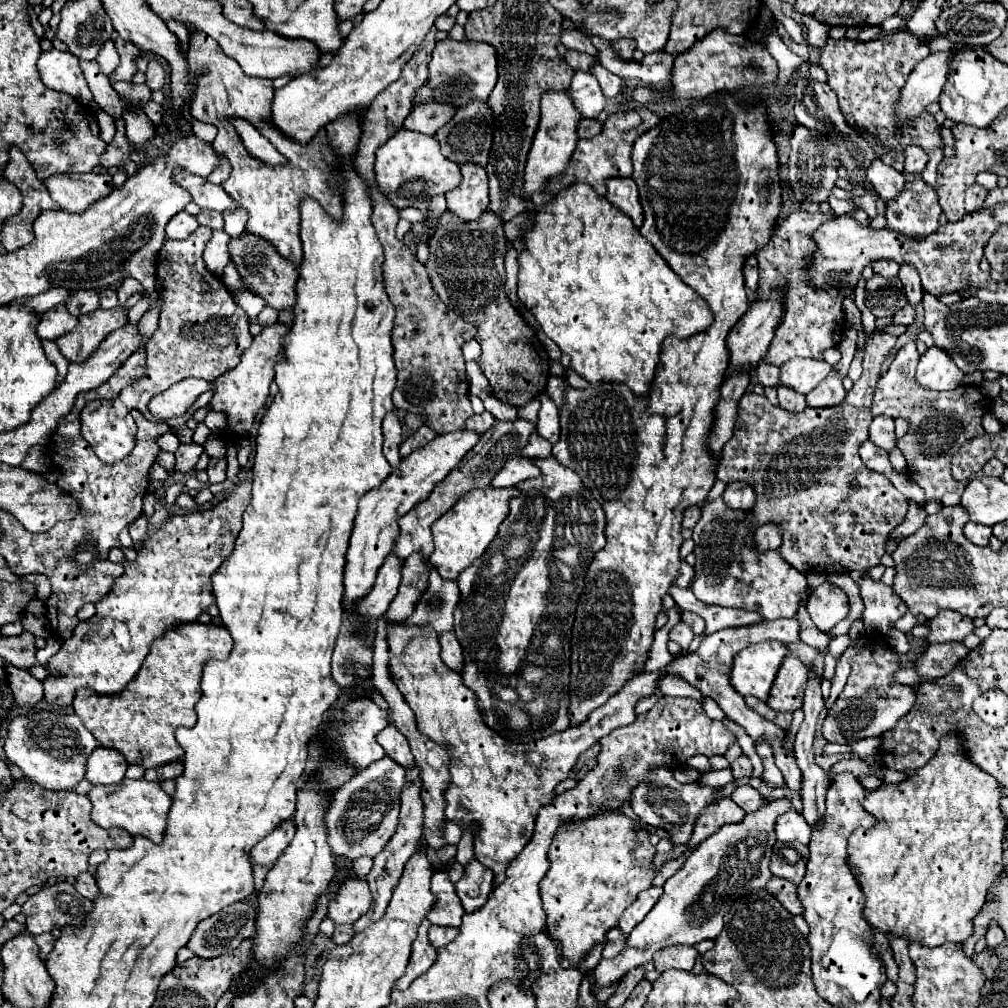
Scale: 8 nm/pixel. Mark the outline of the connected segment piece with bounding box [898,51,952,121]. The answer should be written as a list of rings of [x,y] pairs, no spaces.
[[[936,51],[914,67],[902,89],[902,101],[898,101],[898,121],[916,117],[928,103],[938,101],[950,71],[950,59],[950,51]]]

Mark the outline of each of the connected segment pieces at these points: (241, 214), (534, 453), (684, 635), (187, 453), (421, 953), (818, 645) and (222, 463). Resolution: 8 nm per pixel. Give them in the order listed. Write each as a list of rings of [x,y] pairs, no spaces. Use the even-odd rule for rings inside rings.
[[[236,207],[234,211],[226,211],[226,225],[224,225],[224,231],[230,235],[230,237],[240,237],[246,229],[246,221],[248,221],[248,213],[244,207]]]
[[[532,433],[528,445],[522,449],[522,455],[530,457],[530,459],[534,459],[534,457],[548,457],[550,449],[552,449],[552,445],[548,441],[544,441],[538,433]]]
[[[682,621],[670,629],[670,641],[676,641],[684,651],[686,651],[688,645],[692,643],[692,639],[694,639],[692,629],[690,629],[686,623],[682,623]]]
[[[188,443],[188,445],[180,445],[178,449],[176,449],[176,463],[174,463],[174,469],[176,471],[180,471],[180,473],[190,473],[192,469],[194,469],[194,465],[196,465],[196,461],[198,461],[198,457],[200,457],[200,453],[204,451],[204,447],[200,447],[200,445],[196,445],[196,443]]]
[[[424,919],[422,925],[420,925],[420,929],[418,929],[418,937],[412,943],[412,955],[410,955],[410,963],[406,967],[406,975],[396,985],[396,989],[400,989],[400,991],[408,989],[410,983],[416,977],[420,977],[422,973],[426,973],[432,967],[432,963],[436,961],[436,949],[432,945],[428,945],[428,937],[426,937],[428,927],[430,927],[430,921]]]
[[[806,601],[800,603],[800,609],[796,613],[796,619],[800,623],[800,641],[814,647],[814,649],[826,649],[828,647],[828,635],[818,631],[816,625],[810,621],[810,615],[806,613]]]
[[[226,457],[210,459],[208,477],[210,477],[210,483],[222,483],[226,479]]]

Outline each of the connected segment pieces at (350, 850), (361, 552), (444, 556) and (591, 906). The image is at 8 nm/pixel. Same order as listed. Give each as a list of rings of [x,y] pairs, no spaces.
[[[382,757],[362,769],[356,777],[352,777],[342,791],[334,793],[334,801],[326,813],[328,823],[328,841],[338,859],[354,861],[362,855],[376,857],[386,841],[394,835],[400,797],[398,793],[406,785],[406,771],[402,765],[392,761],[390,757]]]
[[[466,429],[462,433],[448,433],[446,437],[436,437],[432,443],[416,449],[410,457],[402,459],[394,473],[390,473],[390,477],[380,487],[370,489],[370,493],[362,497],[358,505],[358,517],[354,521],[354,533],[350,537],[350,547],[346,553],[342,601],[346,613],[352,613],[352,609],[356,609],[356,603],[372,591],[376,573],[396,543],[398,519],[430,497],[434,485],[438,485],[446,477],[446,473],[450,473],[460,463],[468,449],[478,443],[478,437],[478,433]]]
[[[474,489],[474,493],[466,493],[466,497],[462,497],[454,509],[434,521],[432,533],[436,549],[428,557],[428,563],[440,573],[442,579],[456,579],[462,569],[472,565],[472,561],[482,555],[486,545],[490,545],[490,541],[496,537],[500,523],[506,519],[510,511],[508,501],[516,493],[518,489]]]
[[[622,811],[596,813],[584,821],[568,821],[556,831],[556,837],[548,849],[550,869],[540,881],[540,897],[546,911],[546,929],[550,937],[562,941],[564,957],[574,967],[598,941],[606,941],[606,931],[618,925],[622,911],[634,903],[642,889],[652,885],[656,875],[656,871],[650,871],[654,855],[656,847],[650,843],[650,831]]]

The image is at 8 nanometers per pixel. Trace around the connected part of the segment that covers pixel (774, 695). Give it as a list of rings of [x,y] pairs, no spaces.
[[[788,655],[772,683],[766,703],[774,711],[794,713],[796,709],[802,707],[804,689],[806,689],[806,667],[798,657]]]

